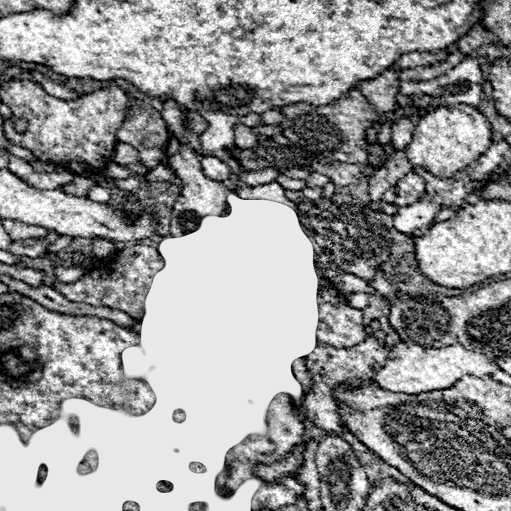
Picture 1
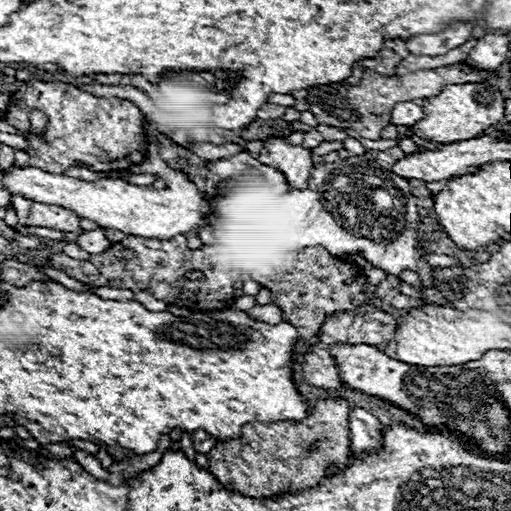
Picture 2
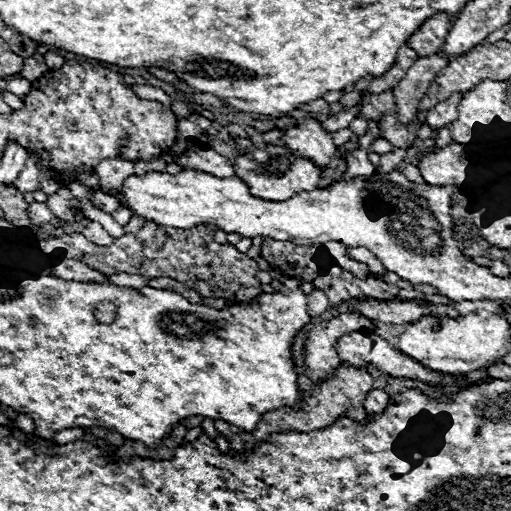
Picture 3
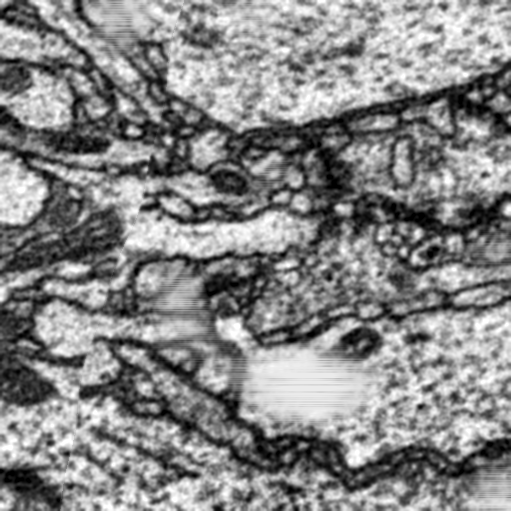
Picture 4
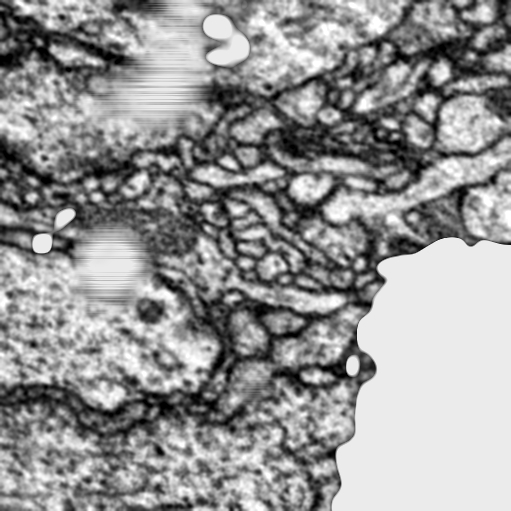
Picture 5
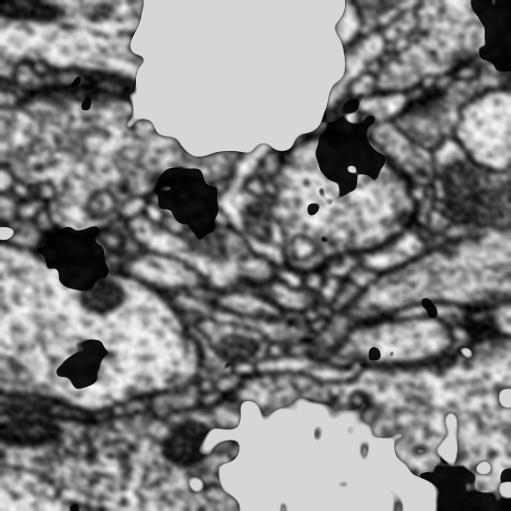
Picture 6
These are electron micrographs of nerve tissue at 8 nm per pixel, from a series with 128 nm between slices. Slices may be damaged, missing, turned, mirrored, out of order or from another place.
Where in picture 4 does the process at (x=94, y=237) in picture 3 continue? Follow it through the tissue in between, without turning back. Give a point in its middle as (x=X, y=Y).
(x=430, y=252)

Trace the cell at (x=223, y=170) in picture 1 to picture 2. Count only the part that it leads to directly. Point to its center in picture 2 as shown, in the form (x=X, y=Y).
(x=207, y=151)

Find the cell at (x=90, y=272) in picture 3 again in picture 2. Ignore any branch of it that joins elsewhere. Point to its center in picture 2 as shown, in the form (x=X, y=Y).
(x=19, y=274)

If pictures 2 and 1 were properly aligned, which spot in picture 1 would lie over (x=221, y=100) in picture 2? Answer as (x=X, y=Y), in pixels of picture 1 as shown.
(x=207, y=118)

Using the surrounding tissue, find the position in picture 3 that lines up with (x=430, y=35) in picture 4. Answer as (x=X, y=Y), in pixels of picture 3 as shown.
(x=99, y=5)

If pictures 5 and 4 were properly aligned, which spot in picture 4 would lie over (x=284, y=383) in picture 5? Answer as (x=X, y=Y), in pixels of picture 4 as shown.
(x=189, y=412)

